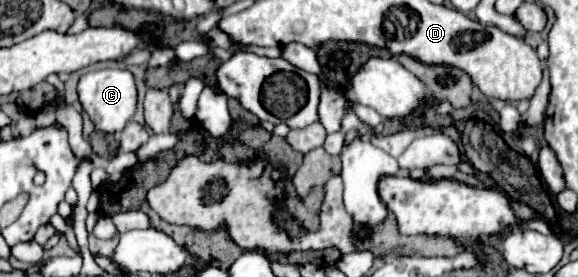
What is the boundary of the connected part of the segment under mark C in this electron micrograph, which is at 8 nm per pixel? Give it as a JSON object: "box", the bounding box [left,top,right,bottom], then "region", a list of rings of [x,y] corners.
{"box":[78,69,136,133],"region":[[[98,69],[80,77],[78,99],[98,131],[120,133],[136,111],[136,85],[128,69]]]}

